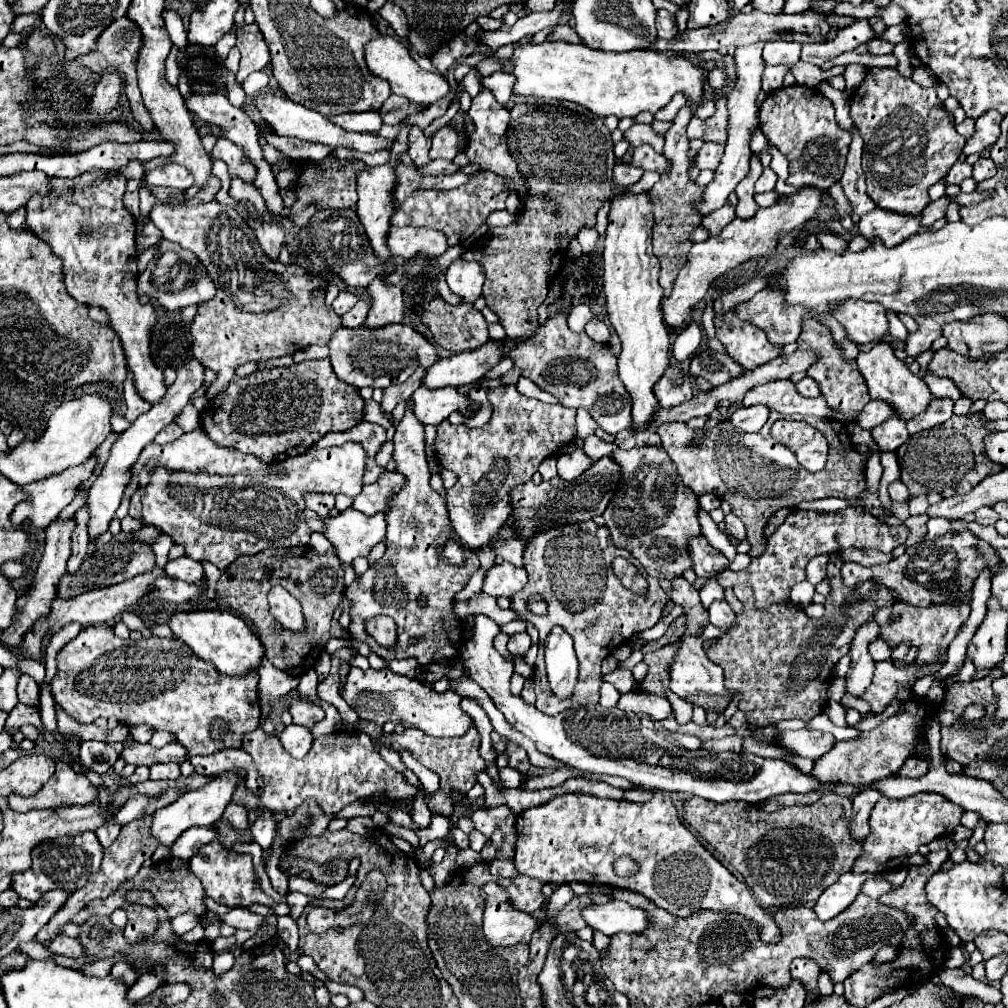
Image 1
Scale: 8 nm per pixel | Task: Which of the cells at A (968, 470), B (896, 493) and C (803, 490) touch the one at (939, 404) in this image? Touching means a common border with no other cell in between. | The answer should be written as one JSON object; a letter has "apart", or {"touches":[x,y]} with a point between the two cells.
{"A":{"touches":[931,427]},"B":"apart","C":"apart"}

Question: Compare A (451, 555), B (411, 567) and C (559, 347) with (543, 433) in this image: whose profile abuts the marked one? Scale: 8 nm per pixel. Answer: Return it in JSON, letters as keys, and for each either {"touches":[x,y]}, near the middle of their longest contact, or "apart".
{"A":{"touches":[460,541]},"B":{"touches":[448,517]},"C":{"touches":[566,406]}}

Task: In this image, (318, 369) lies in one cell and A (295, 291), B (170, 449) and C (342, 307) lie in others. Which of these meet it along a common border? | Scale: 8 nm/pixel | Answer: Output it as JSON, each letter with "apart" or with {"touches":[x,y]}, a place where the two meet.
{"A":{"touches":[224,389]},"B":{"touches":[234,448]},"C":"apart"}

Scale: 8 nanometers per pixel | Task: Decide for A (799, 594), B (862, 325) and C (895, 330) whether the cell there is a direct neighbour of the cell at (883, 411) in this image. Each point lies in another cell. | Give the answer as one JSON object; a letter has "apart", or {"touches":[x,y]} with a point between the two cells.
{"A":"apart","B":"apart","C":"apart"}

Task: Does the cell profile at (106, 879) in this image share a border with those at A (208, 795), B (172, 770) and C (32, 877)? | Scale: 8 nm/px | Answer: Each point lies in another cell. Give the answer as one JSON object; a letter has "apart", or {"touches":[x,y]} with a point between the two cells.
{"A":{"touches":[151,832]},"B":"apart","C":{"touches":[91,874]}}

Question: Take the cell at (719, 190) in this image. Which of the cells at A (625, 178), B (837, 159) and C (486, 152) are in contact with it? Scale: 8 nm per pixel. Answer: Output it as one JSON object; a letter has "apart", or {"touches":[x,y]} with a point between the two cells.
{"A":"apart","B":{"touches":[758,117]},"C":"apart"}

